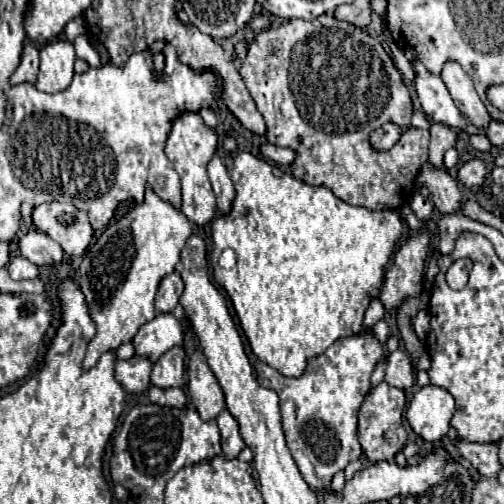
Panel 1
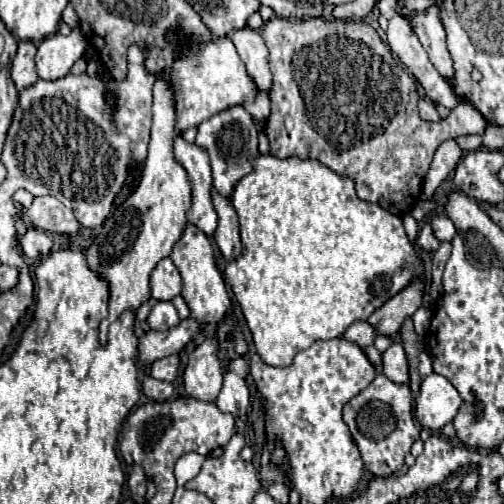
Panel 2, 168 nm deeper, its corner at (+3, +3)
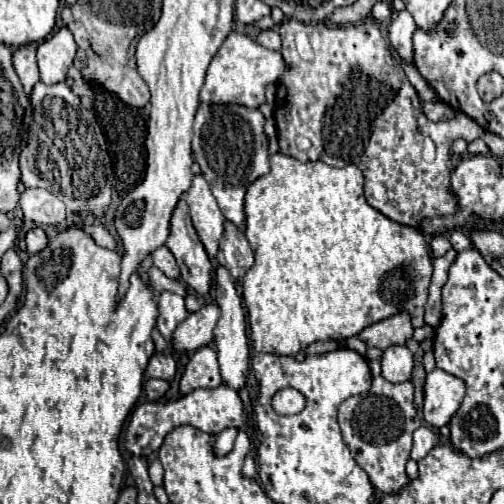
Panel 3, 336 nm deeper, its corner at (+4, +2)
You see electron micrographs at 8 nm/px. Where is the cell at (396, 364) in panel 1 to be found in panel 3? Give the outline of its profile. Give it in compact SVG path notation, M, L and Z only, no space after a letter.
M390 346L384 350L382 376L388 382L406 382L412 376L412 352L406 346Z

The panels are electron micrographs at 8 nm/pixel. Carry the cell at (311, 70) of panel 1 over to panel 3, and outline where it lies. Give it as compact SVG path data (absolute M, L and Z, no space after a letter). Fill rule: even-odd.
M286 18L278 32L282 36L280 52L288 64L288 72L278 82L274 110L280 152L300 162L322 160L338 168L348 164L358 166L366 178L364 194L368 204L398 224L420 228L426 218L456 214L458 198L450 190L450 146L456 138L468 142L482 138L484 130L460 112L452 120L430 122L422 114L422 102L414 86L408 82L398 60L394 60L388 42L374 22L334 26L324 22L302 24L296 18ZM296 136L306 136L312 148L308 152L298 150Z

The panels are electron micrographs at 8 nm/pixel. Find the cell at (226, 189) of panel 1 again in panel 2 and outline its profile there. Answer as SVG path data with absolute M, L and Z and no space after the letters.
M215 187L211 189L213 205L219 215L219 227L215 231L215 243L219 245L225 259L233 259L241 255L241 239L239 239L239 223L237 223L237 211L233 209L233 203L229 197L221 195Z

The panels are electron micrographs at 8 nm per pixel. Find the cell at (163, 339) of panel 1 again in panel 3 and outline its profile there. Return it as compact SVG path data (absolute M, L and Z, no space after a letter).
M162 292L158 296L158 330L166 338L166 342L172 340L176 326L188 316L184 296L178 296L174 292Z

